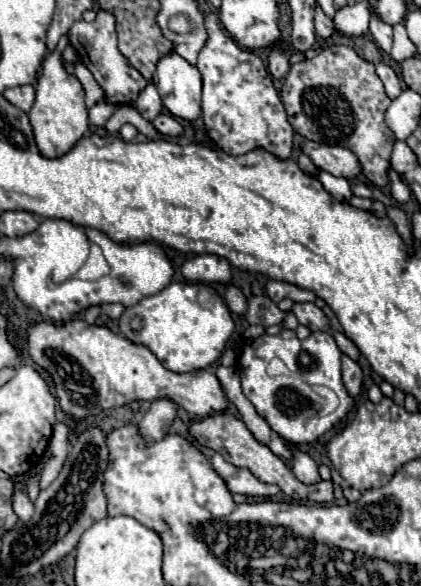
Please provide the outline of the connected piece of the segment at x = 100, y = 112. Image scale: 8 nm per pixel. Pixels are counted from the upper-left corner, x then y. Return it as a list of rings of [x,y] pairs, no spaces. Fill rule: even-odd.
[[[104,102],[94,104],[94,106],[90,108],[90,122],[92,122],[94,126],[104,126],[104,124],[108,122],[108,118],[114,114],[114,110],[116,110],[116,106],[108,108],[108,104],[104,104]]]

